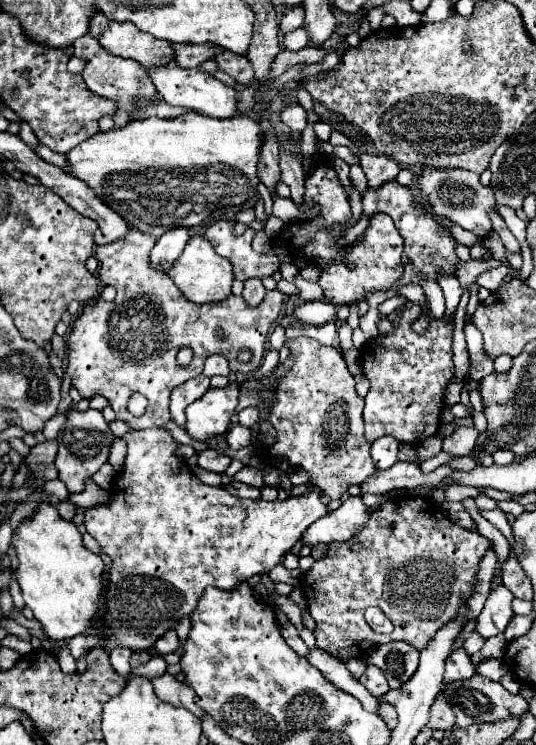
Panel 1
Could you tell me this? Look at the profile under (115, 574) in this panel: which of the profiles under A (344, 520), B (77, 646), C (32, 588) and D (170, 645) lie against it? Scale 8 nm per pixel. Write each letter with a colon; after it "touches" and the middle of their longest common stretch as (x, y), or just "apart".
A: touches (313, 523)
B: touches (97, 638)
C: touches (102, 594)
D: touches (160, 636)

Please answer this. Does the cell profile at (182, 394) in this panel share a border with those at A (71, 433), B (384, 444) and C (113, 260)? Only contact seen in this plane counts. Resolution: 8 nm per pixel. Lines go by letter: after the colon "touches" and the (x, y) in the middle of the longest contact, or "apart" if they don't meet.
A: apart
B: apart
C: touches (174, 388)

